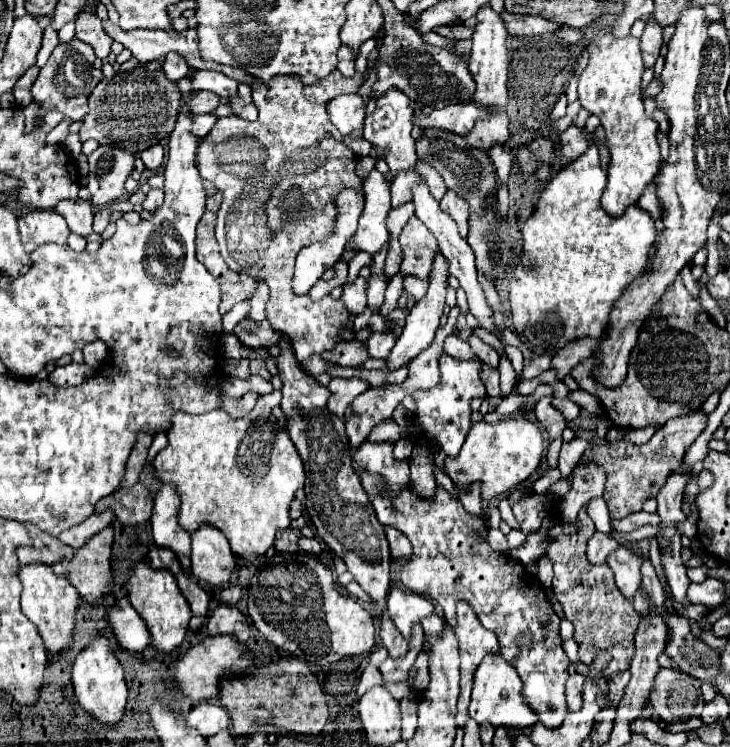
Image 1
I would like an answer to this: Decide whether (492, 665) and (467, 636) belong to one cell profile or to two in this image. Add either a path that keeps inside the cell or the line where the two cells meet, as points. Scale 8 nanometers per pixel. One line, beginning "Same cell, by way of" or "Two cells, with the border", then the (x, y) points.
Two cells, with the border (469, 719), (468, 706), (471, 702), (471, 691), (476, 670), (488, 654), (498, 655), (499, 653)

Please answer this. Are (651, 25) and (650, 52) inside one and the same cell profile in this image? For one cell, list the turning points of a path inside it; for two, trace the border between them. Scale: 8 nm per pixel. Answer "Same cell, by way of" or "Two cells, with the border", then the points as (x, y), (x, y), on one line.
Same cell, by way of (653, 39)

